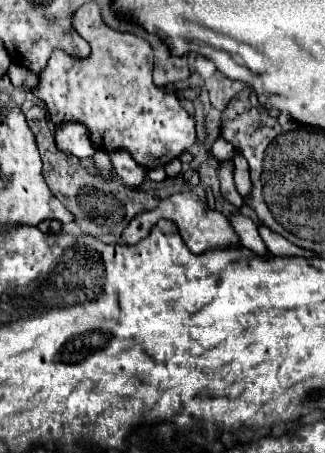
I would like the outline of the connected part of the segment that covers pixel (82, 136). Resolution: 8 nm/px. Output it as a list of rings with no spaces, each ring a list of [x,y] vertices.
[[[68,122],[68,124],[62,124],[58,128],[58,132],[56,132],[56,148],[60,152],[72,154],[76,158],[86,158],[86,156],[90,158],[90,156],[94,156],[98,152],[92,146],[88,130],[78,122]]]

